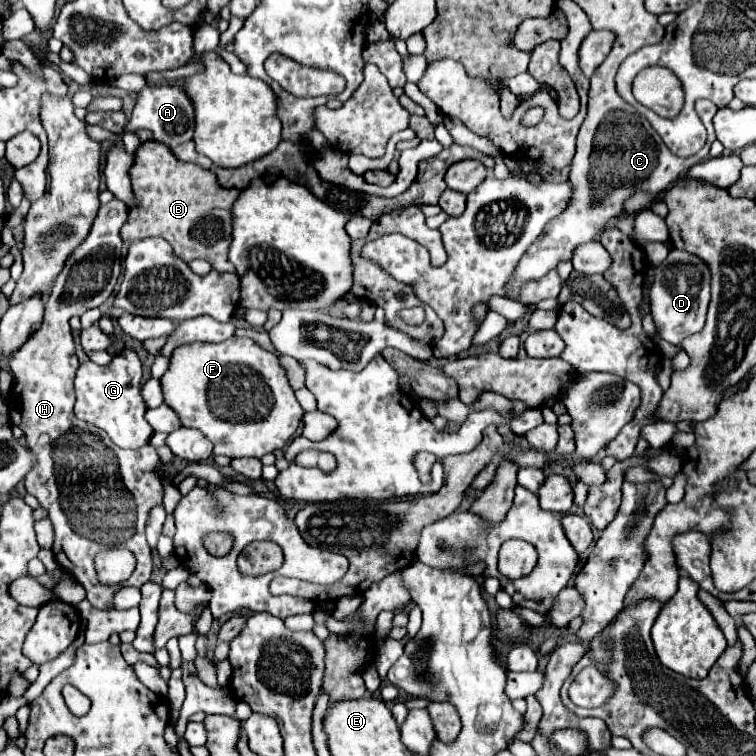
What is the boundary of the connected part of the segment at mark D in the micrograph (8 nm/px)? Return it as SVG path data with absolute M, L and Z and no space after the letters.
M671 250L663 264L655 268L655 284L651 286L651 316L657 326L657 334L671 344L681 344L687 336L697 334L705 324L709 300L707 266L685 250Z

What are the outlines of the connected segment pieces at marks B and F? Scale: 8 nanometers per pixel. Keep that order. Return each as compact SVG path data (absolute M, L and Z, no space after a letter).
M143 142L137 148L129 174L133 192L141 204L129 210L129 218L121 230L123 240L161 236L173 246L181 260L191 262L203 258L217 272L237 274L235 266L227 260L227 250L231 242L231 206L239 190L221 188L211 170L179 162L173 152L159 142Z
M233 336L219 344L183 344L173 350L169 368L159 382L165 404L177 412L181 424L185 428L201 430L215 444L215 454L225 454L229 458L261 458L269 452L283 448L299 428L305 414L285 378L283 368L279 366L277 356L257 346L251 338Z

